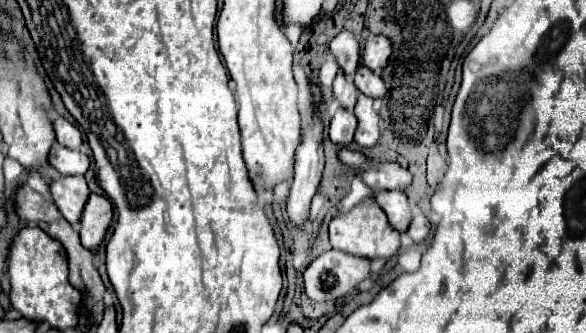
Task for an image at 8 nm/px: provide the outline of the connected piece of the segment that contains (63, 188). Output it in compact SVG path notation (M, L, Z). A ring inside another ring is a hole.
M83 175L57 177L51 181L49 189L51 189L51 197L53 197L57 209L61 211L61 215L71 225L77 225L81 211L83 211L83 205L91 193L87 183L85 183L85 177Z

